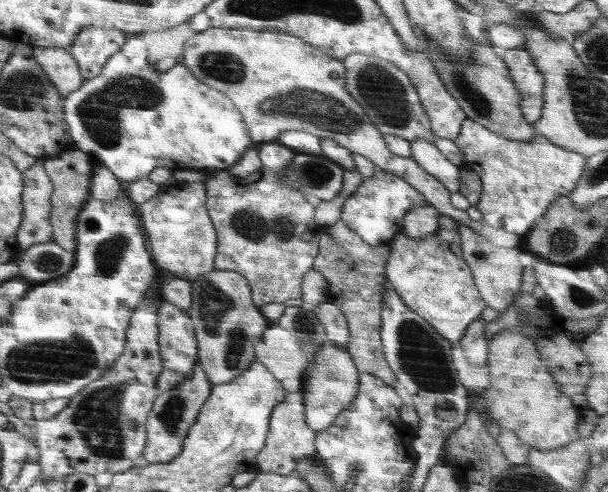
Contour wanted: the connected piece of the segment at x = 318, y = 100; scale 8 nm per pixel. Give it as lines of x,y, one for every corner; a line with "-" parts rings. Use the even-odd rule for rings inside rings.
215,28
198,33
186,43
184,57
184,64
188,65
190,71
201,78
201,81
221,90
221,93
231,98
233,103
237,103
237,109
243,113
254,146
265,141
275,141
285,130
303,130
317,134
320,138
331,138
331,141
336,141
347,149
367,157
382,170
405,178
405,181
424,194
427,201
440,211
440,215
451,217
456,222
460,221
475,233
482,235
482,225
478,221
471,220
467,210
461,211
452,205
450,191
433,174
417,165
413,158
401,157
389,151
380,129
371,125
369,115
347,91
346,69
342,60
329,57
328,54
293,34
277,29
257,31
251,28

